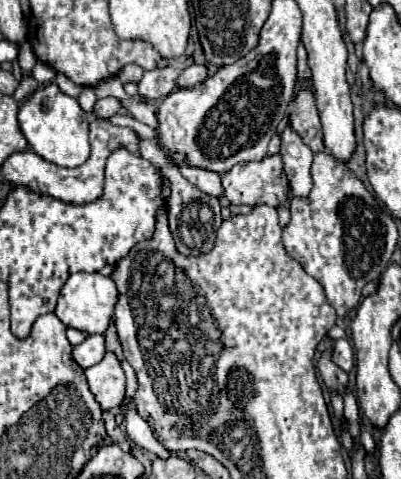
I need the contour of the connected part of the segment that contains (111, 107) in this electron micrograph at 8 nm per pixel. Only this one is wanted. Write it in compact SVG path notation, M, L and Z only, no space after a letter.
M106 97L106 99L98 99L94 105L94 115L100 119L110 119L112 115L116 115L122 109L120 101L114 97Z

